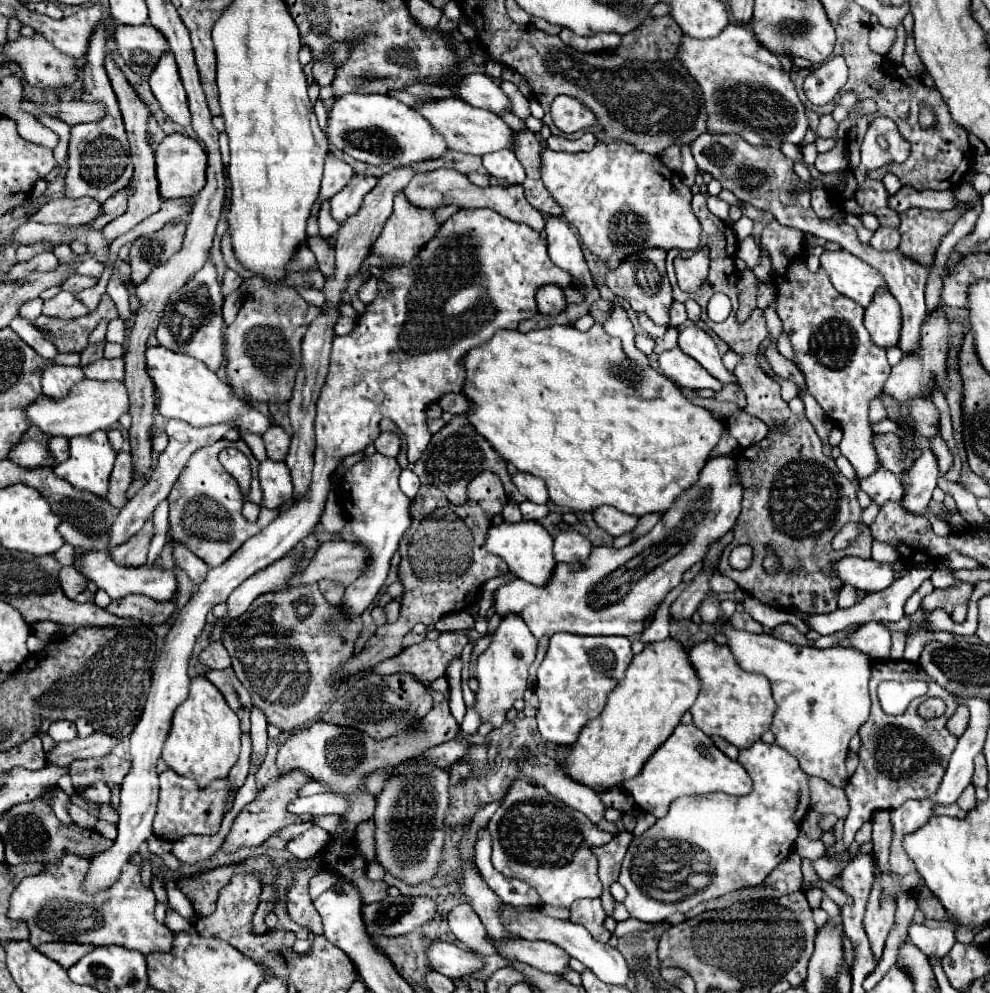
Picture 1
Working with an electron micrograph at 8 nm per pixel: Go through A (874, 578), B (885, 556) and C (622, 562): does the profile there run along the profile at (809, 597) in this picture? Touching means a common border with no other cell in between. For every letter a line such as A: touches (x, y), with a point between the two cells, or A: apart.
A: touches (842, 558)
B: touches (871, 548)
C: touches (742, 491)

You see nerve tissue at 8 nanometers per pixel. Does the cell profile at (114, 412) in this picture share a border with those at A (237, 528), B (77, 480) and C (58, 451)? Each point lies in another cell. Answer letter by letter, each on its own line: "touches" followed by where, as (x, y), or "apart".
A: apart
B: touches (88, 434)
C: touches (61, 436)

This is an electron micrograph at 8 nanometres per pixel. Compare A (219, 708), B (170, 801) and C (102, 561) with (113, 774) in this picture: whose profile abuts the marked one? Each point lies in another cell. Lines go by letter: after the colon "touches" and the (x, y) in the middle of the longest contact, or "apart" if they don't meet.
A: apart
B: apart
C: apart

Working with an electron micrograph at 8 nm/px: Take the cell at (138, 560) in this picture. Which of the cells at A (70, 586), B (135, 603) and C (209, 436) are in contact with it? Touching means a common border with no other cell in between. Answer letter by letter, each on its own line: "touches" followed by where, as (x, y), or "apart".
A: apart
B: apart
C: touches (132, 536)

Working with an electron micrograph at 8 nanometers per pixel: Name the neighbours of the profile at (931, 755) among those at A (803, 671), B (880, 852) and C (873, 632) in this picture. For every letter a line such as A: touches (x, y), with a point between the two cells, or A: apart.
A: touches (869, 696)
B: touches (878, 810)
C: touches (881, 660)

